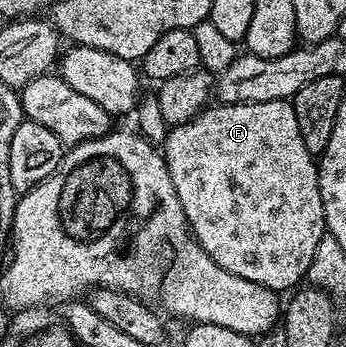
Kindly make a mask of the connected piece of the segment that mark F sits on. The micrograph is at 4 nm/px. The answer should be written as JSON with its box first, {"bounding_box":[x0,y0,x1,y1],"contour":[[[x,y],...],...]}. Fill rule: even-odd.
{"bounding_box":[164,100,327,294],"contour":[[[290,100],[252,102],[251,104],[218,104],[207,107],[196,118],[183,124],[175,124],[167,131],[164,155],[168,174],[172,178],[172,186],[176,190],[176,198],[180,198],[180,206],[184,210],[186,221],[190,223],[194,239],[210,255],[212,262],[216,262],[216,266],[224,266],[228,274],[236,274],[236,278],[248,278],[248,282],[268,286],[279,294],[285,293],[285,288],[297,289],[306,280],[306,271],[308,266],[312,266],[316,246],[320,246],[320,238],[327,235],[326,219],[324,218],[324,202],[320,198],[316,158],[310,153],[308,146],[304,146],[304,138],[300,138],[296,110]]]}

